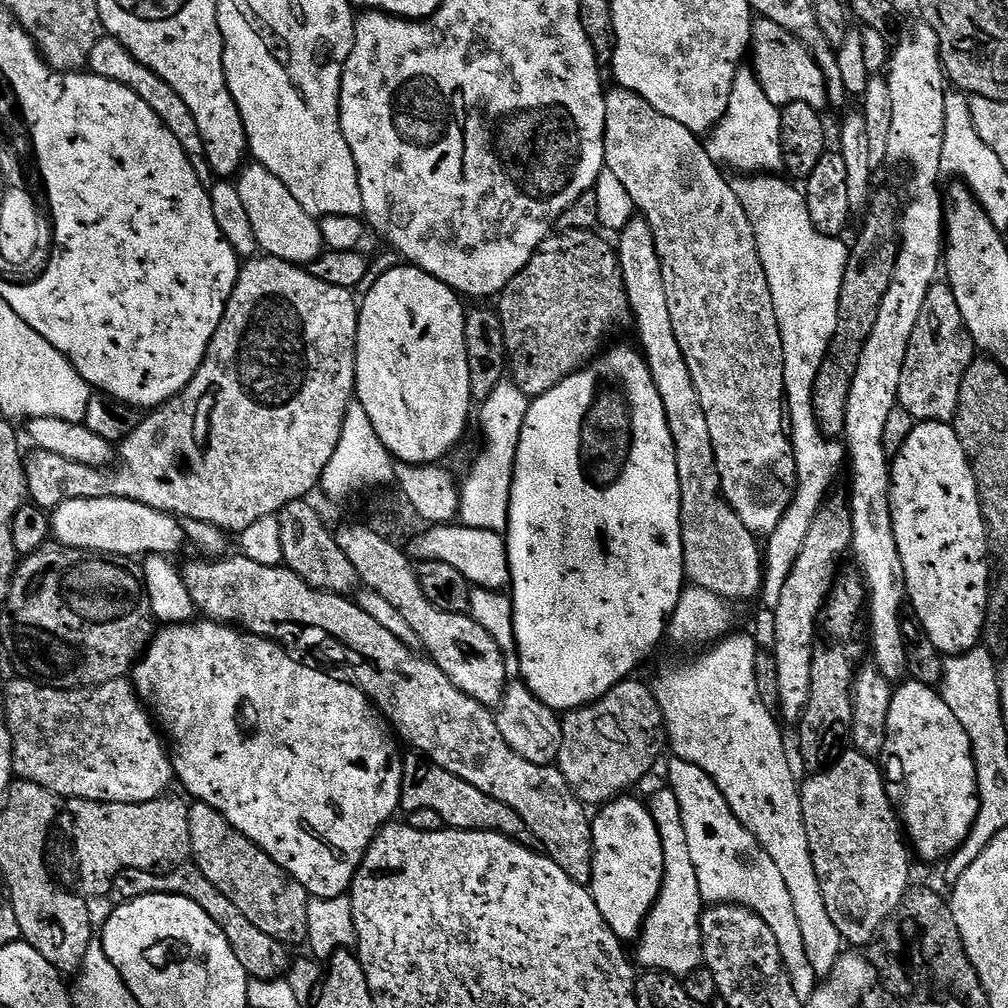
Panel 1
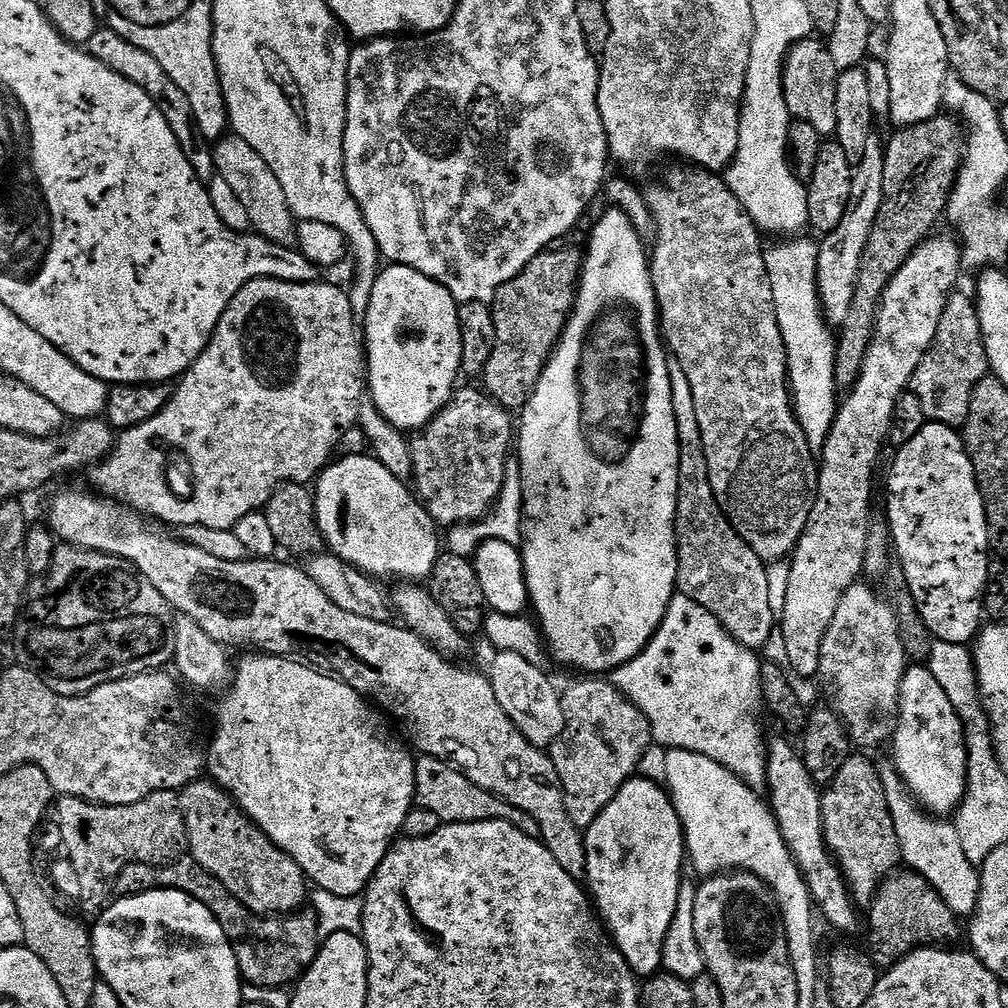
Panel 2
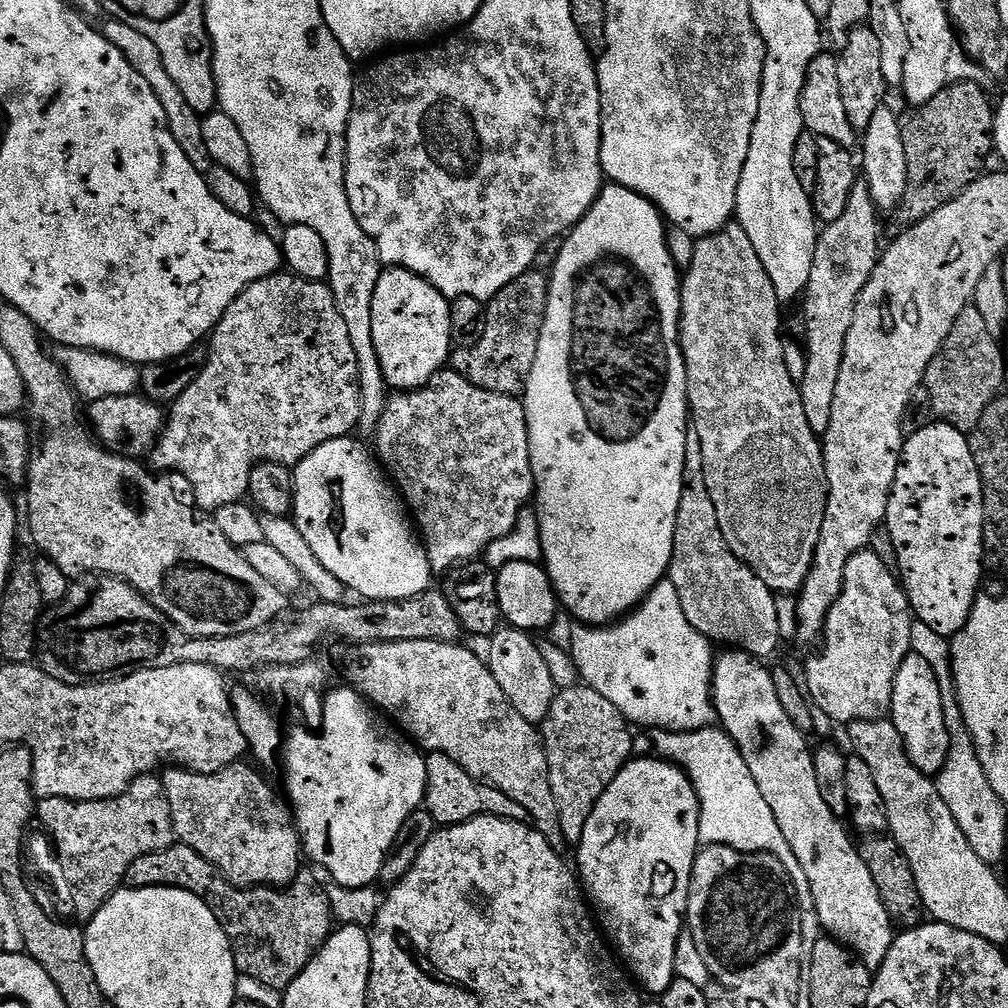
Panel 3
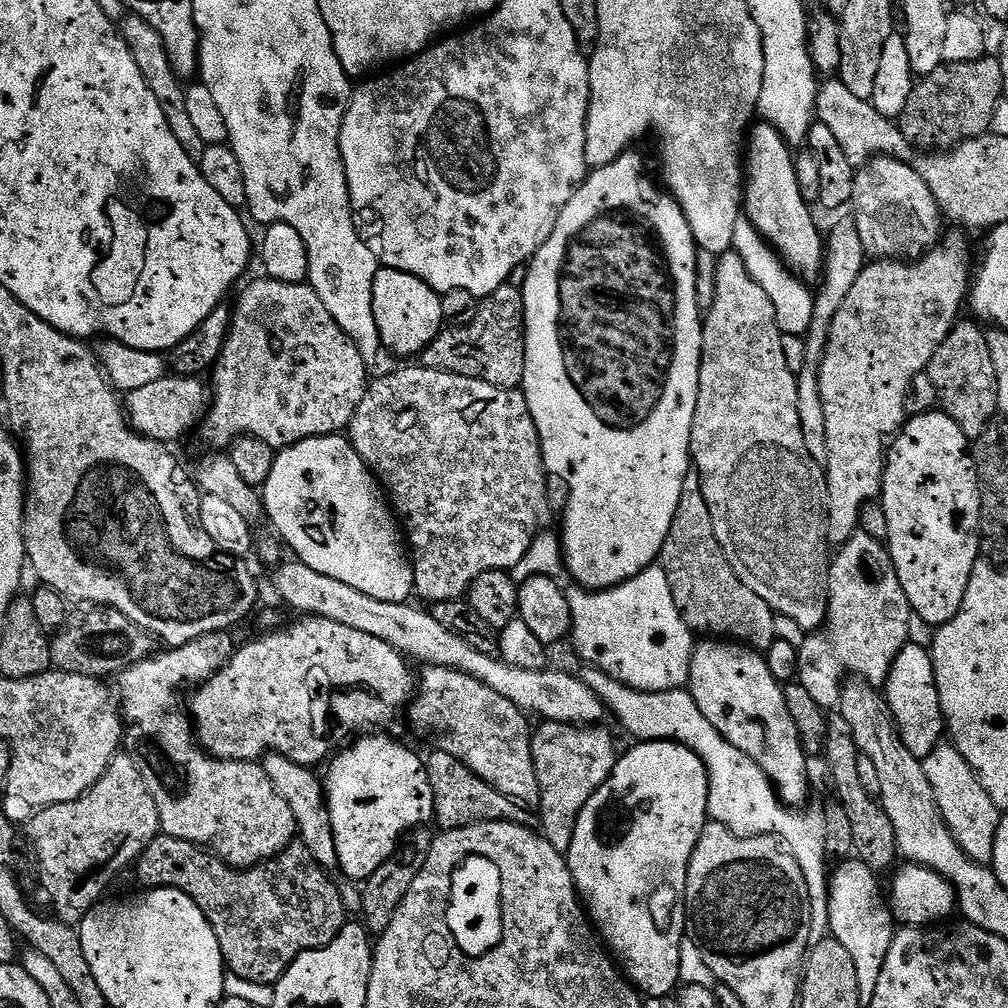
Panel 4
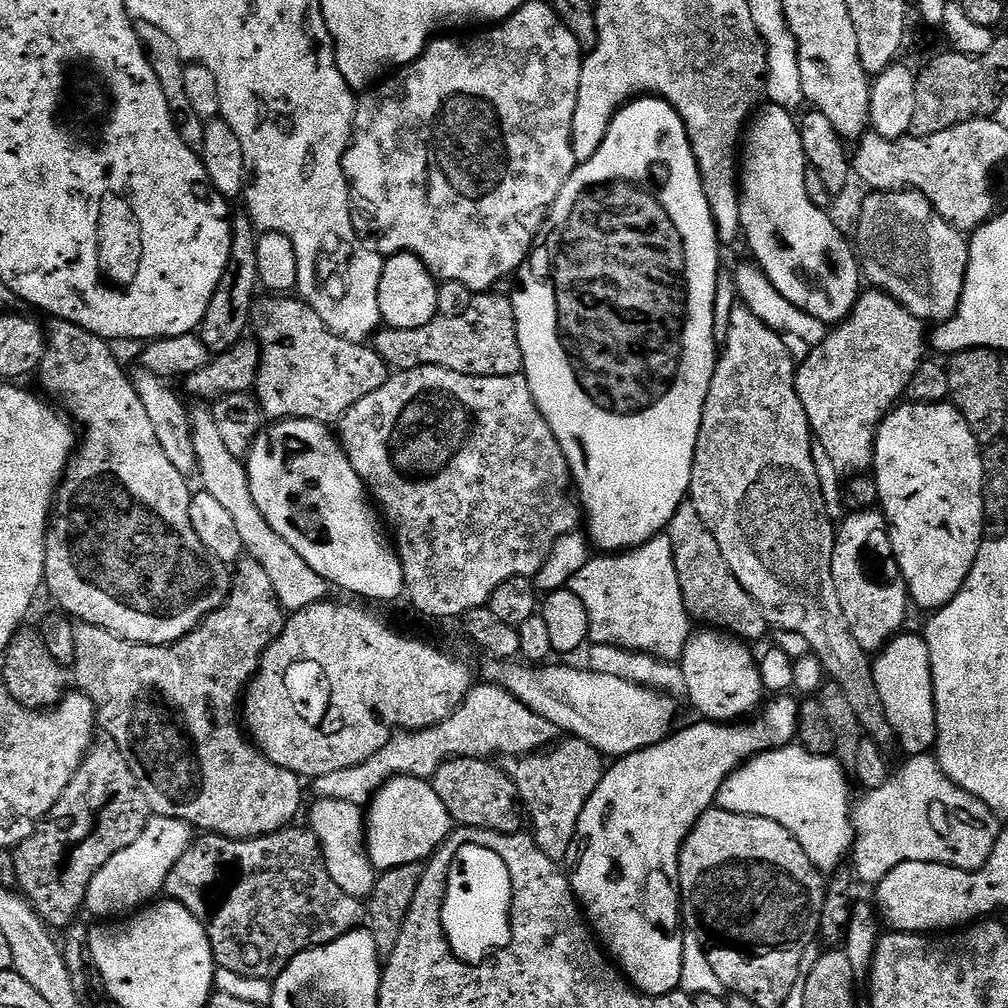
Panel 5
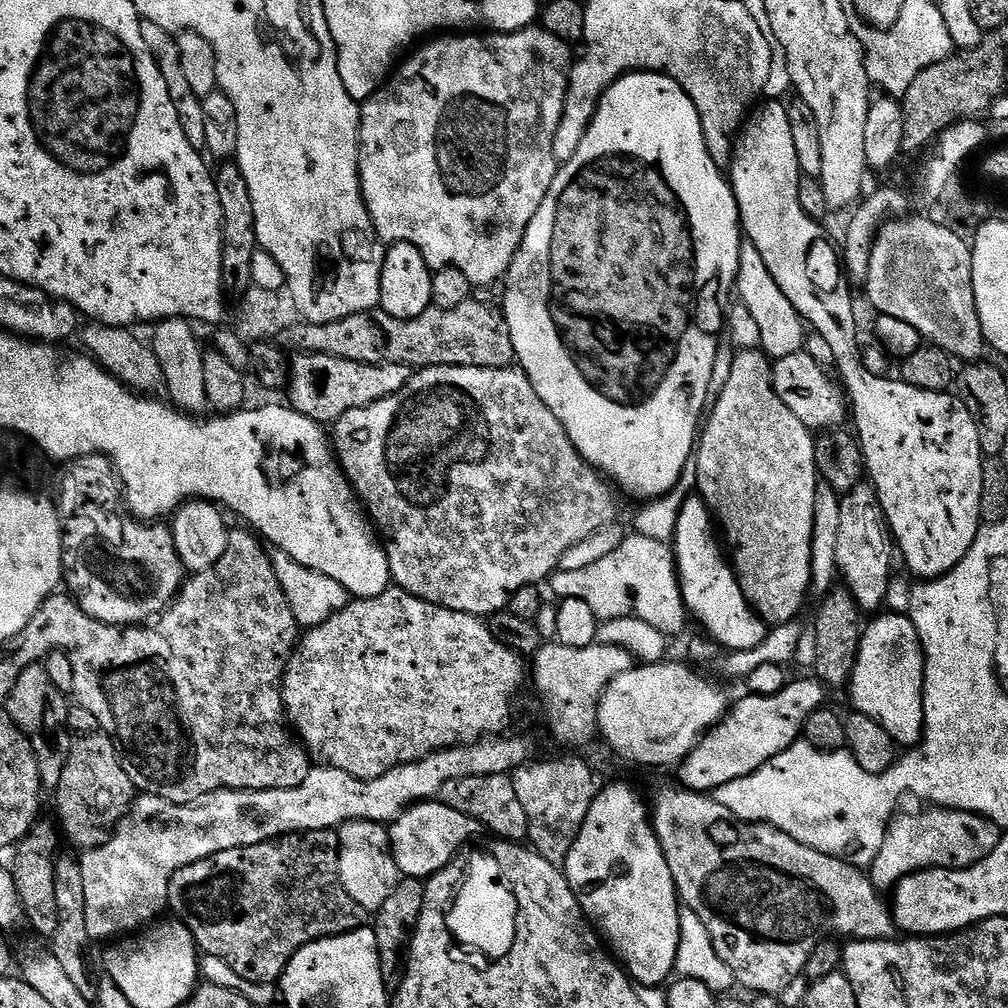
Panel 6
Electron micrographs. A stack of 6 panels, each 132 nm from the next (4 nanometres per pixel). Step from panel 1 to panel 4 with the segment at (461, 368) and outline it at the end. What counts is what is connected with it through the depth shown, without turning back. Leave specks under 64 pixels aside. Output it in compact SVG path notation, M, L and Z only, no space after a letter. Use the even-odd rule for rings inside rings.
M381 267L374 278L372 305L374 322L378 322L381 345L396 356L412 356L423 353L445 323L441 293L435 292L426 282L414 274Z

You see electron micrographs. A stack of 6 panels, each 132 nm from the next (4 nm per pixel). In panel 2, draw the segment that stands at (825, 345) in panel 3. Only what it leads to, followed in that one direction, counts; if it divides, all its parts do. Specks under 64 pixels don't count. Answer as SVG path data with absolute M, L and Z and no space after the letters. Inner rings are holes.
M873 138L870 142L866 142L866 154L862 154L862 162L854 166L850 202L846 206L846 214L842 216L842 222L838 222L835 230L827 233L818 244L820 253L817 264L817 289L820 292L823 317L829 325L844 324L846 314L850 311L850 302L854 302L854 286L858 282L862 254L870 242L870 234L874 230L878 210L882 210L884 197L882 185L885 179L884 148L881 141L879 144L879 139Z

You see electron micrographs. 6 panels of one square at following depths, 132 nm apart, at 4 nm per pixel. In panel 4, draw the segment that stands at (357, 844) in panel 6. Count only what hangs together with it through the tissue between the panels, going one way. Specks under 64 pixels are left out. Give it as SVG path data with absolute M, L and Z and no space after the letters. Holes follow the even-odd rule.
M269 754L263 757L262 767L280 794L294 810L294 818L299 839L308 847L310 854L319 862L321 868L332 870L337 867L336 836L332 833L332 814L326 799L326 788L315 776L311 767L290 762L290 758Z

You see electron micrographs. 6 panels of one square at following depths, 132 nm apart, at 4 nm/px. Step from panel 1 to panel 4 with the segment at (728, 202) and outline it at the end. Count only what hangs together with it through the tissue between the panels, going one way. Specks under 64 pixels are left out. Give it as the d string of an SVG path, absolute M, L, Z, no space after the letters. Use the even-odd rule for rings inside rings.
M734 250L724 253L715 261L716 264L716 297L712 300L712 309L707 309L704 321L704 353L700 359L700 393L698 406L694 414L692 427L692 464L695 471L700 473L700 493L706 498L706 506L710 506L710 518L714 522L714 534L731 562L733 570L742 578L762 602L770 605L777 617L785 616L793 619L802 629L817 630L825 627L828 618L828 587L832 572L833 557L828 556L830 541L828 538L828 473L825 465L810 458L810 450L806 450L806 438L802 434L802 418L798 416L798 379L797 373L792 372L787 364L786 340L782 335L778 322L774 302L770 302L766 290L758 286L758 282L750 276L746 262Z

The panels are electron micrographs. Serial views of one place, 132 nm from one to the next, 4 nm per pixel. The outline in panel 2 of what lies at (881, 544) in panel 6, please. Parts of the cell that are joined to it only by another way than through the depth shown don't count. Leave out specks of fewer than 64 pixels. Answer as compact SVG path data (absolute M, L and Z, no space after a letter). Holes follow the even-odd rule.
M864 583L852 584L846 594L842 594L842 602L838 602L838 610L834 610L834 622L830 622L822 642L818 673L819 679L824 679L831 711L846 726L853 745L860 750L876 748L879 744L887 745L891 741L896 732L896 720L900 716L900 683L906 671L902 638L898 638L898 626L891 603Z

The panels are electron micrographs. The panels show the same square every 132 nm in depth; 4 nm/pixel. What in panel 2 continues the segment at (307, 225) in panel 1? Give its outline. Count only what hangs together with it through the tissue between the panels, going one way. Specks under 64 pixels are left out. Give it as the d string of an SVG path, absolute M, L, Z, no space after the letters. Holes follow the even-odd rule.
M235 134L221 136L219 140L215 141L211 153L217 176L226 178L226 182L232 187L234 194L238 194L238 199L250 214L250 222L255 235L264 236L275 244L291 245L298 221L286 202L286 194L282 194L282 182L278 182L274 170L270 170L270 166L266 166L266 158L262 158L262 154L258 154L258 150L254 150L254 146L250 146L250 142L246 142L246 138Z

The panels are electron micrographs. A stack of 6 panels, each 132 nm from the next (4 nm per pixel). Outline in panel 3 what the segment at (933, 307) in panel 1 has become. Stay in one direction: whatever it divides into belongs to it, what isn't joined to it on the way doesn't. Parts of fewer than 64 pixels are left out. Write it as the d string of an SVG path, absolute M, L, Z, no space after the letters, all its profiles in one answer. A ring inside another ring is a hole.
M976 307L964 308L924 375L922 388L930 398L935 419L965 434L976 429L982 414L986 414L986 406L1003 393L1004 352L996 345L992 332Z

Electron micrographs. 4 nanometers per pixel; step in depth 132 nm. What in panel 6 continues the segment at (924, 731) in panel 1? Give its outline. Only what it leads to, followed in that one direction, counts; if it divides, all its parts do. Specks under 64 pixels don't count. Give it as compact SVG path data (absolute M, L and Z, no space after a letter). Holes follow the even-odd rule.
M884 616L875 617L872 625L863 629L860 637L860 649L856 655L856 665L852 671L850 681L850 693L852 692L853 709L858 710L859 715L874 718L886 734L901 749L915 749L924 737L924 651L918 638L918 630L914 630L914 622L911 616Z

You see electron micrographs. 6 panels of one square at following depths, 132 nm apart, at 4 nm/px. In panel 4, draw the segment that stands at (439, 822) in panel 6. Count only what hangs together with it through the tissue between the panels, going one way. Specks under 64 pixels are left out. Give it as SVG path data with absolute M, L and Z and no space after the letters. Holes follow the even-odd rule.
M363 736L353 739L341 756L331 757L328 780L326 776L338 866L352 882L367 882L378 866L396 855L405 834L431 825L436 815L434 790L422 756L420 760L418 753L388 736Z

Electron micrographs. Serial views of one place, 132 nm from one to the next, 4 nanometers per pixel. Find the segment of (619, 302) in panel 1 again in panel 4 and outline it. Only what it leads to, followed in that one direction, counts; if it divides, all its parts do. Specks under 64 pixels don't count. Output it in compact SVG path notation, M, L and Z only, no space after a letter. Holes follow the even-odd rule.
M512 287L483 297L477 316L468 325L441 330L422 353L423 367L485 380L499 388L519 389L524 383L524 293Z

